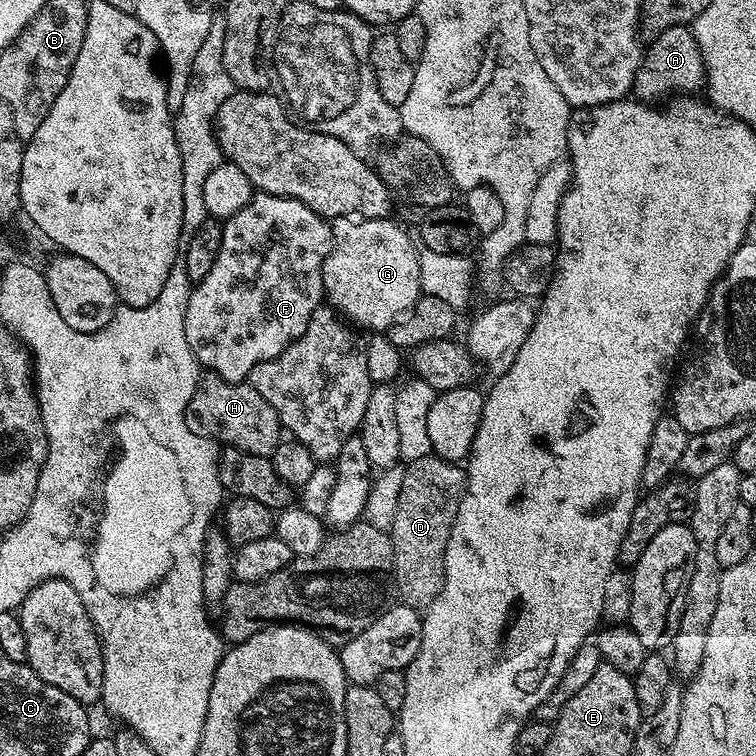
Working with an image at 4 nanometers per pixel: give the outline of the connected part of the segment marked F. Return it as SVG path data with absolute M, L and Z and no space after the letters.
M260 192L238 214L223 221L223 226L218 258L214 258L210 274L195 281L188 299L186 342L190 342L190 350L194 350L201 369L238 384L247 381L258 362L278 358L290 342L306 334L314 310L325 299L323 262L332 249L332 225L302 202Z

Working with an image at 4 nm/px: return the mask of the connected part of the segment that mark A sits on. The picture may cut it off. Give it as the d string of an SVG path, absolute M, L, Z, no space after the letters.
M679 24L655 33L652 45L643 49L640 65L632 83L631 95L642 104L659 105L677 94L696 94L705 87L702 50L694 38L691 27Z

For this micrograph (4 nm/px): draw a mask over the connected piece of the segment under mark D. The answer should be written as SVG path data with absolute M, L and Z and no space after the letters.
M438 455L407 461L402 478L402 490L398 494L398 514L394 514L394 526L390 530L394 546L394 566L396 567L395 591L399 599L410 608L427 610L438 598L444 585L444 563L446 546L450 542L450 530L458 514L458 506L466 491L466 472L459 463L444 460Z

